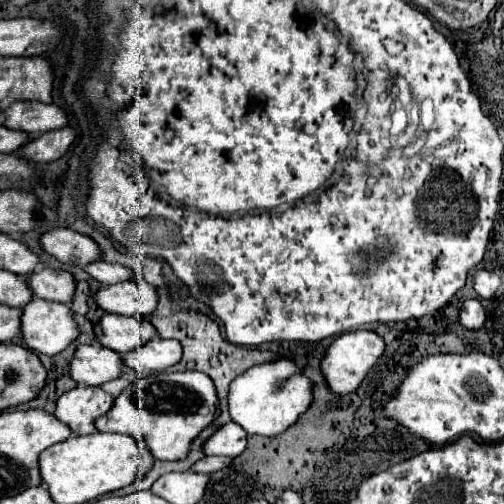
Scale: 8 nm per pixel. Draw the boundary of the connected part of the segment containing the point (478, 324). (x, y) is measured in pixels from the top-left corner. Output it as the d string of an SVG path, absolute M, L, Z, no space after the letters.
M466 300L460 310L460 322L462 322L462 326L466 326L470 330L482 328L486 322L486 314L484 314L482 304L478 300Z

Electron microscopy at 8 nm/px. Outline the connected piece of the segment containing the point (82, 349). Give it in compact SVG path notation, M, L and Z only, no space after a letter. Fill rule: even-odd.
M98 344L78 346L70 360L70 378L80 384L102 386L122 374L122 356Z

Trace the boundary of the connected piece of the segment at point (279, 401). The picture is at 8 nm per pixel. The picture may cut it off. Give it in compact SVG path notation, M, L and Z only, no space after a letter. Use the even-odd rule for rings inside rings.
M276 360L260 366L252 366L246 374L240 374L228 390L228 410L232 422L240 424L248 434L276 436L288 430L310 406L312 382L302 376L300 368L290 360Z

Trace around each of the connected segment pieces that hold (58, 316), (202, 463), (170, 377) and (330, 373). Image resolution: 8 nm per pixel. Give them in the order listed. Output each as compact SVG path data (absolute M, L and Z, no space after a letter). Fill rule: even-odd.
M36 298L22 308L20 332L30 350L46 356L62 352L78 336L70 306L46 302L42 298Z
M206 456L206 458L200 458L196 464L190 466L192 472L198 472L198 474L212 474L212 472L218 472L222 468L228 468L232 464L232 458L226 458L226 456Z
M196 370L174 372L174 374L150 374L132 382L132 388L124 388L116 398L114 406L94 420L100 432L118 432L134 436L150 446L154 460L182 460L186 458L192 440L212 424L218 416L218 396L214 382Z
M370 330L342 334L336 340L332 340L332 344L326 348L326 352L320 360L320 372L322 372L322 378L328 386L328 390L332 390L332 394L336 394L336 396L354 392L360 386L360 382L364 380L364 376L368 374L368 370L372 368L372 364L376 364L376 360L382 356L382 352L384 352L382 338Z

